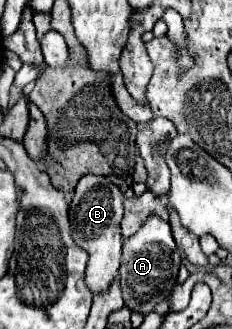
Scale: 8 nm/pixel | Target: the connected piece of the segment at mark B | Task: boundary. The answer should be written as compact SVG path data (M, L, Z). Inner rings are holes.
M84 175L78 185L74 199L70 203L70 225L72 225L72 239L74 243L90 255L86 267L86 283L92 293L104 293L112 285L118 275L120 257L122 257L122 203L124 193L108 179L96 175Z

